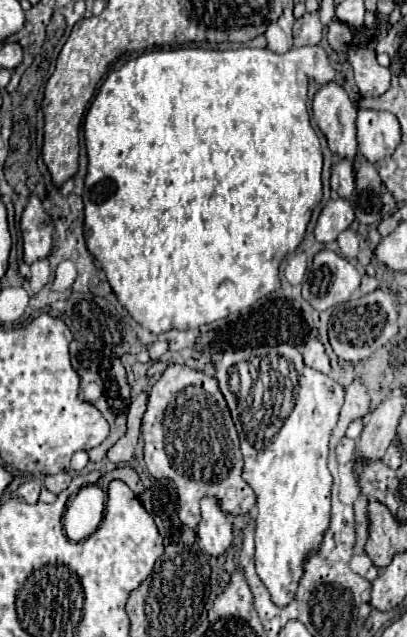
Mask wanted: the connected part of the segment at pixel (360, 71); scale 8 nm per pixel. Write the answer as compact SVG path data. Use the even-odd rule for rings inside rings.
M371 48L349 50L349 64L355 72L355 82L359 86L361 96L381 96L389 90L389 84L391 84L389 68L379 66L371 58L377 58L375 50Z

